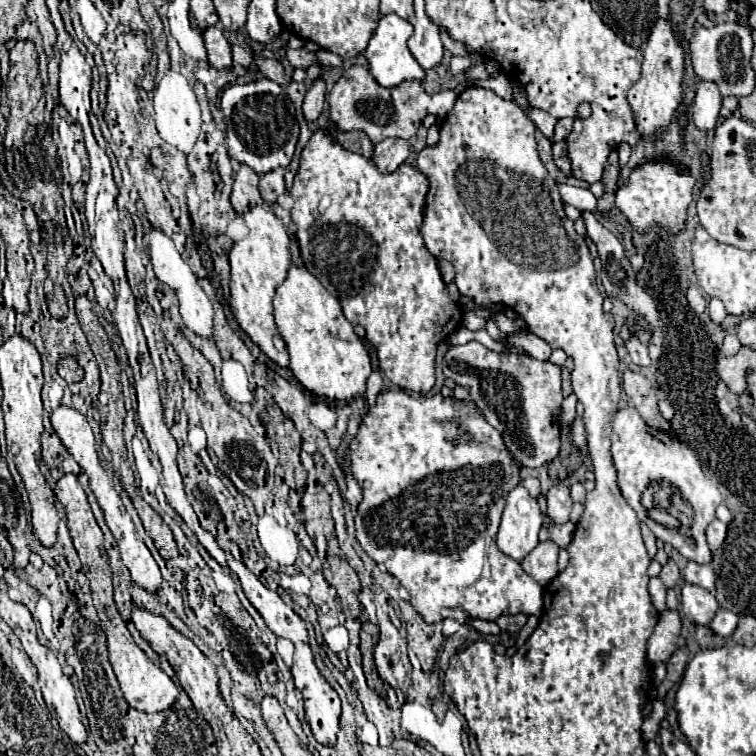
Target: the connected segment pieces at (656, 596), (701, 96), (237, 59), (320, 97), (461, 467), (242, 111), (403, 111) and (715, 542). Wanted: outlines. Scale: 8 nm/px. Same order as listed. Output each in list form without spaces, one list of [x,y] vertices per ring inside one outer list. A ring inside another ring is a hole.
[[[660,577],[650,579],[650,597],[652,597],[654,607],[662,613],[662,609],[666,609],[666,587],[662,585]]]
[[[700,81],[694,103],[692,103],[696,127],[702,131],[714,129],[718,123],[720,107],[722,107],[722,97],[718,91],[718,85],[714,81]]]
[[[232,45],[232,59],[234,59],[234,63],[248,67],[252,63],[252,53],[242,45]]]
[[[316,79],[312,83],[312,87],[308,89],[306,97],[304,97],[304,105],[302,105],[302,111],[304,111],[304,117],[308,121],[316,121],[322,113],[322,105],[324,105],[324,97],[326,97],[326,85],[322,79]]]
[[[390,389],[382,391],[376,399],[376,405],[368,409],[366,417],[360,423],[360,429],[356,437],[350,441],[350,469],[358,485],[362,487],[364,499],[358,505],[356,513],[356,537],[362,545],[362,549],[380,565],[392,573],[400,585],[404,585],[410,593],[410,603],[412,607],[424,617],[426,623],[440,623],[446,618],[453,618],[461,625],[467,624],[467,617],[478,617],[486,621],[494,621],[500,615],[540,615],[542,613],[542,587],[516,563],[514,559],[506,557],[498,547],[496,547],[496,533],[500,525],[500,515],[506,503],[508,493],[520,483],[520,465],[508,451],[502,433],[498,433],[488,421],[482,417],[478,407],[472,401],[456,401],[454,397],[446,399],[440,393],[436,395],[422,395],[422,397],[412,397],[404,393],[402,389]]]
[[[258,79],[246,85],[232,85],[224,91],[220,109],[226,121],[226,145],[232,159],[248,165],[258,175],[278,167],[288,167],[298,141],[298,121],[292,101],[278,83],[270,79]]]
[[[352,65],[344,71],[344,75],[330,91],[330,119],[342,131],[364,131],[374,143],[380,143],[388,137],[412,139],[428,113],[445,118],[454,107],[456,97],[458,95],[454,91],[428,95],[418,81],[404,81],[394,89],[386,89],[376,83],[376,79],[366,67]]]
[[[714,519],[710,525],[708,525],[708,531],[706,531],[706,537],[708,537],[708,543],[710,543],[710,549],[712,551],[718,551],[726,539],[726,531],[728,531],[728,525]]]

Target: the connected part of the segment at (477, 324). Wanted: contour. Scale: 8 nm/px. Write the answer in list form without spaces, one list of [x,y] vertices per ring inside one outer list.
[[[466,311],[466,315],[464,315],[464,325],[466,325],[468,329],[472,329],[472,331],[478,331],[478,329],[484,329],[486,319],[478,317],[474,311]]]

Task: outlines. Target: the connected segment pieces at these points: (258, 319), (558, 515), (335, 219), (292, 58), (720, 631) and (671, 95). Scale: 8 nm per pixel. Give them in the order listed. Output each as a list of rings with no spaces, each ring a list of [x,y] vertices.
[[[252,205],[248,213],[242,215],[250,233],[248,239],[236,243],[230,251],[232,265],[232,283],[230,283],[230,307],[238,321],[238,325],[248,333],[248,337],[268,355],[276,365],[288,367],[288,349],[280,333],[274,325],[272,313],[272,297],[276,287],[286,279],[290,269],[290,249],[288,249],[288,233],[282,221],[268,211],[264,205]]]
[[[554,485],[550,487],[546,499],[548,499],[548,517],[554,523],[566,523],[572,509],[570,489],[566,485]]]
[[[318,129],[310,141],[306,143],[306,147],[302,149],[302,155],[300,155],[300,169],[294,177],[294,185],[290,189],[290,195],[294,197],[294,209],[292,209],[292,219],[296,223],[296,239],[298,239],[298,245],[300,245],[300,253],[302,253],[302,261],[304,261],[304,267],[328,289],[330,295],[334,295],[342,309],[344,309],[344,315],[348,321],[352,323],[358,323],[358,325],[364,325],[366,329],[366,339],[376,347],[378,351],[378,359],[380,359],[380,369],[386,373],[386,377],[402,387],[402,389],[408,389],[408,391],[418,391],[418,393],[428,393],[432,387],[434,387],[434,357],[436,357],[436,349],[438,349],[438,343],[444,341],[450,333],[454,333],[454,329],[458,327],[458,323],[462,321],[462,311],[460,307],[448,297],[448,291],[446,291],[446,283],[442,281],[442,275],[438,271],[438,263],[436,263],[436,257],[426,249],[424,245],[424,239],[422,239],[422,233],[420,233],[420,227],[422,227],[422,207],[424,207],[424,199],[426,199],[426,193],[428,193],[428,179],[426,175],[416,167],[416,165],[406,165],[402,163],[396,171],[384,175],[378,171],[378,167],[374,165],[372,159],[368,157],[362,157],[358,153],[352,153],[348,149],[344,149],[338,141],[332,139],[332,135],[326,131],[326,129]]]
[[[288,49],[288,61],[292,67],[300,67],[300,69],[308,69],[310,65],[318,63],[316,55],[308,49]]]
[[[720,609],[710,623],[710,629],[720,637],[730,637],[734,633],[736,625],[738,625],[738,615],[734,615],[728,609]]]
[[[670,17],[658,19],[650,33],[648,45],[644,47],[642,77],[628,91],[628,101],[634,109],[636,125],[642,137],[654,137],[656,133],[662,133],[662,127],[668,127],[668,123],[674,119],[674,113],[682,103],[682,79],[684,79],[684,49],[670,27]]]

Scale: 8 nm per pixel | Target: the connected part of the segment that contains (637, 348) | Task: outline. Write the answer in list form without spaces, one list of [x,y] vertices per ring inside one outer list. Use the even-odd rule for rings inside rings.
[[[632,335],[632,337],[628,337],[628,339],[624,341],[624,345],[626,345],[626,349],[628,349],[628,353],[630,353],[630,357],[632,357],[632,361],[634,361],[636,365],[642,365],[642,367],[650,365],[648,347],[646,347],[646,345],[642,345],[634,335]]]

